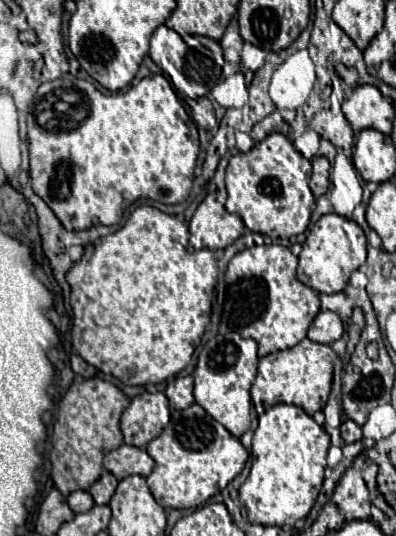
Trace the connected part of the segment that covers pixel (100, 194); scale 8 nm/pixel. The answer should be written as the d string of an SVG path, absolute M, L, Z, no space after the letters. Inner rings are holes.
M70 73L64 75L58 81L42 83L38 93L36 93L36 97L34 97L34 103L28 107L28 143L30 143L30 177L32 177L32 187L50 205L50 209L54 209L54 215L70 231L88 229L92 225L116 225L122 219L122 205L130 205L130 203L134 203L136 199L142 199L142 197L160 201L164 205L182 203L188 197L190 189L192 189L194 165L196 165L196 159L198 159L198 153L200 153L200 141L198 141L196 125L188 117L188 113L182 107L176 91L172 89L172 85L168 83L168 79L164 75L144 77L138 85L132 85L128 91L116 93L116 95L104 95L92 83L88 83L84 79L76 79Z

